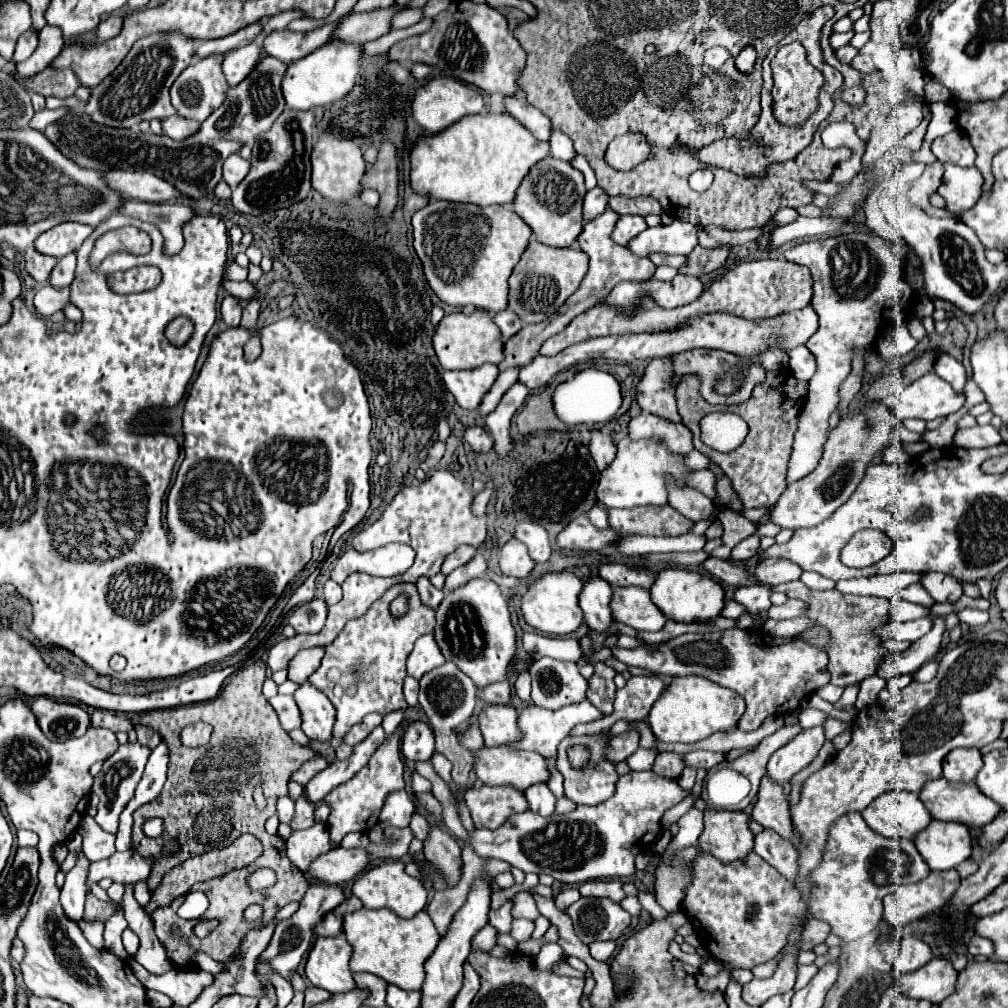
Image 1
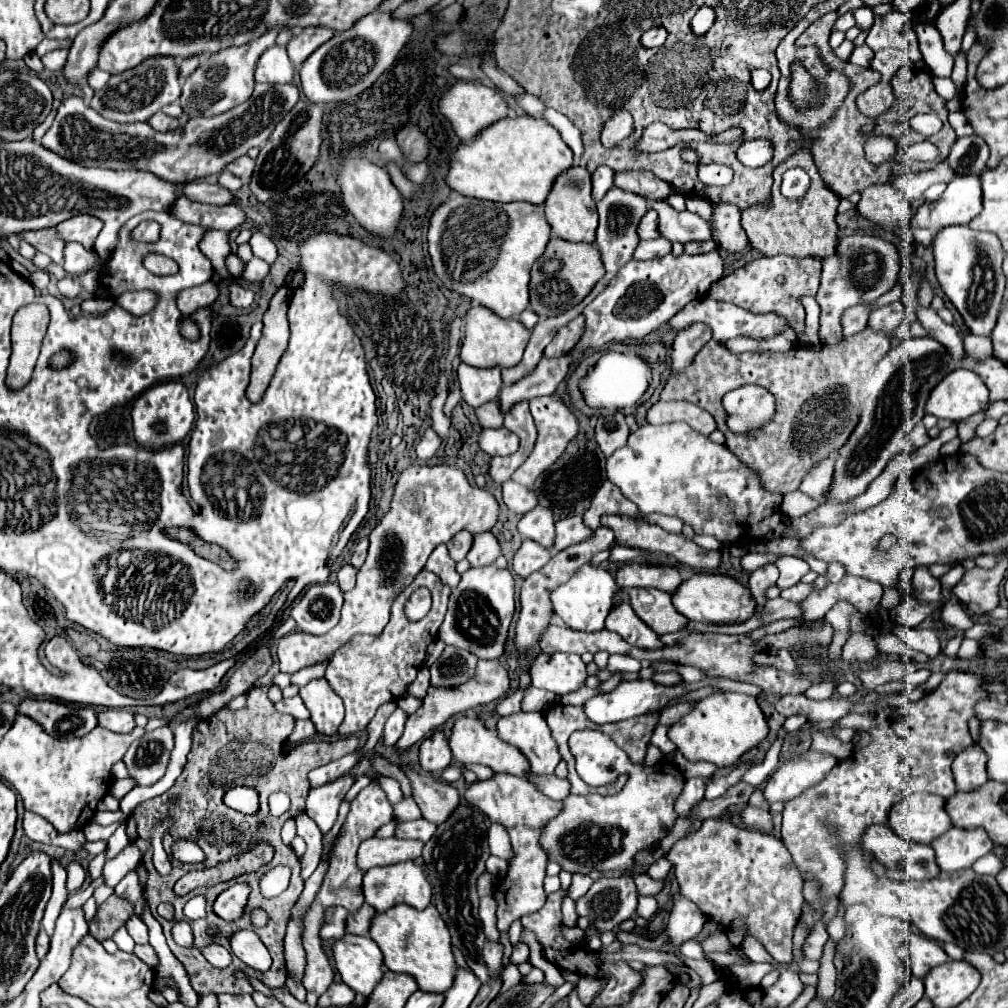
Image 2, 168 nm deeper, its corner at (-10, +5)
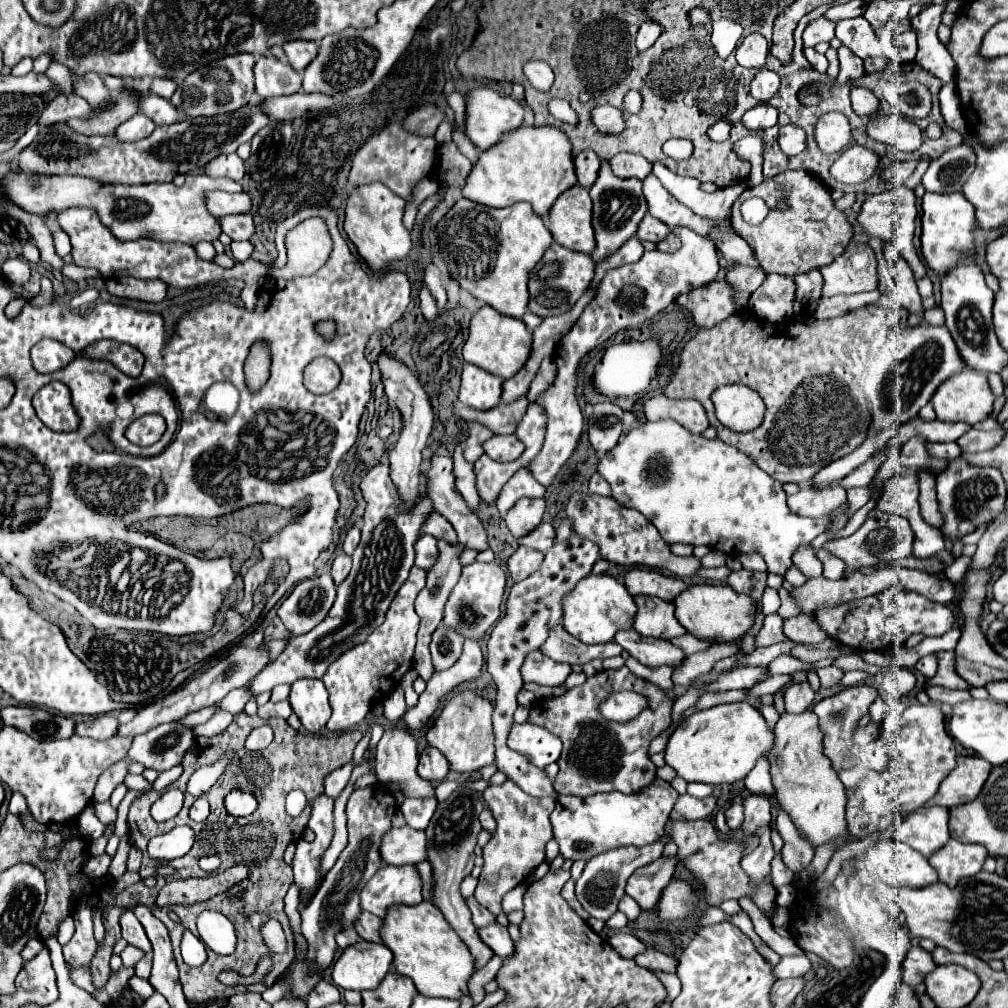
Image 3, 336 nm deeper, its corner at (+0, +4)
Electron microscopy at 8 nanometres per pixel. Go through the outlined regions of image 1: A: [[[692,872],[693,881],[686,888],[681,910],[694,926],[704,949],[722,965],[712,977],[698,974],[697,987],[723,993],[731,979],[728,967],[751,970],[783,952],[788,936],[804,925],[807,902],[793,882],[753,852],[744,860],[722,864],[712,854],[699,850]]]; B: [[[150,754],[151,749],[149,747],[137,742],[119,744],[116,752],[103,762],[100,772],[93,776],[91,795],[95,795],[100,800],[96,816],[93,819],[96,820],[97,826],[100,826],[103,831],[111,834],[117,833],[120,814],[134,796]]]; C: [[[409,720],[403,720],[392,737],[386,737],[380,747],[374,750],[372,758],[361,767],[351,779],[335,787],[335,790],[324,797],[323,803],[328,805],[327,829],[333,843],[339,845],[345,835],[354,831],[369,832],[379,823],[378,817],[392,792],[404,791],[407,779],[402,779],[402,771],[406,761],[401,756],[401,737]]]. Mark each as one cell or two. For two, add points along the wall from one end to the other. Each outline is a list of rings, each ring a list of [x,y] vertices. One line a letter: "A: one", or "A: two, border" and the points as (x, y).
A: one
B: one
C: one

